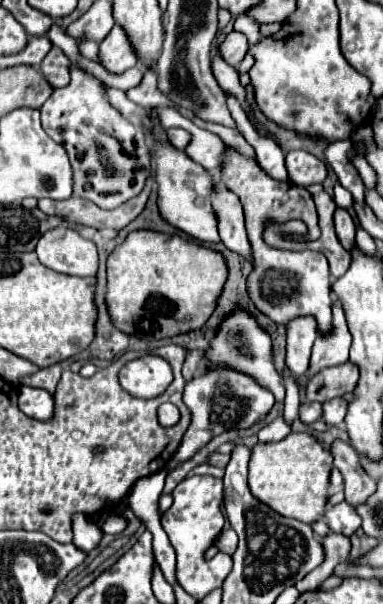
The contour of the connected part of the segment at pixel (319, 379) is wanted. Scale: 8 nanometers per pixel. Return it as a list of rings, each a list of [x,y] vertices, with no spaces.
[[[353,362],[325,368],[309,380],[307,400],[323,404],[331,398],[353,392],[357,382],[359,382],[359,370],[357,370],[357,366],[353,366]]]

